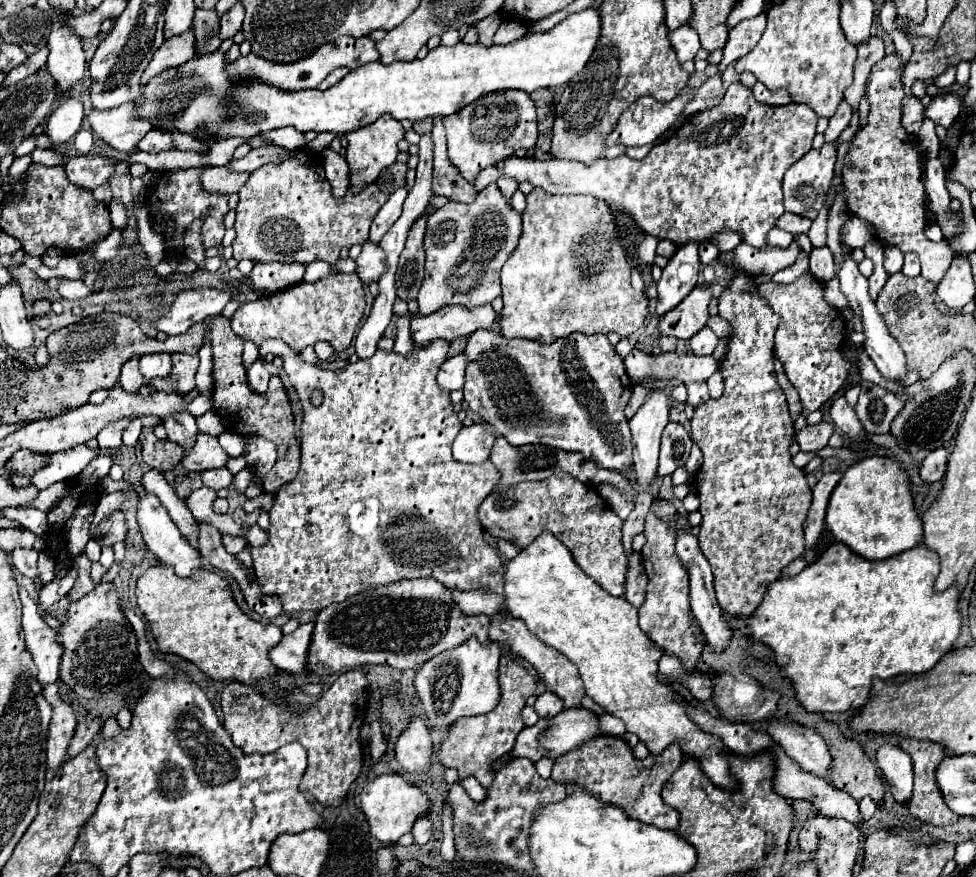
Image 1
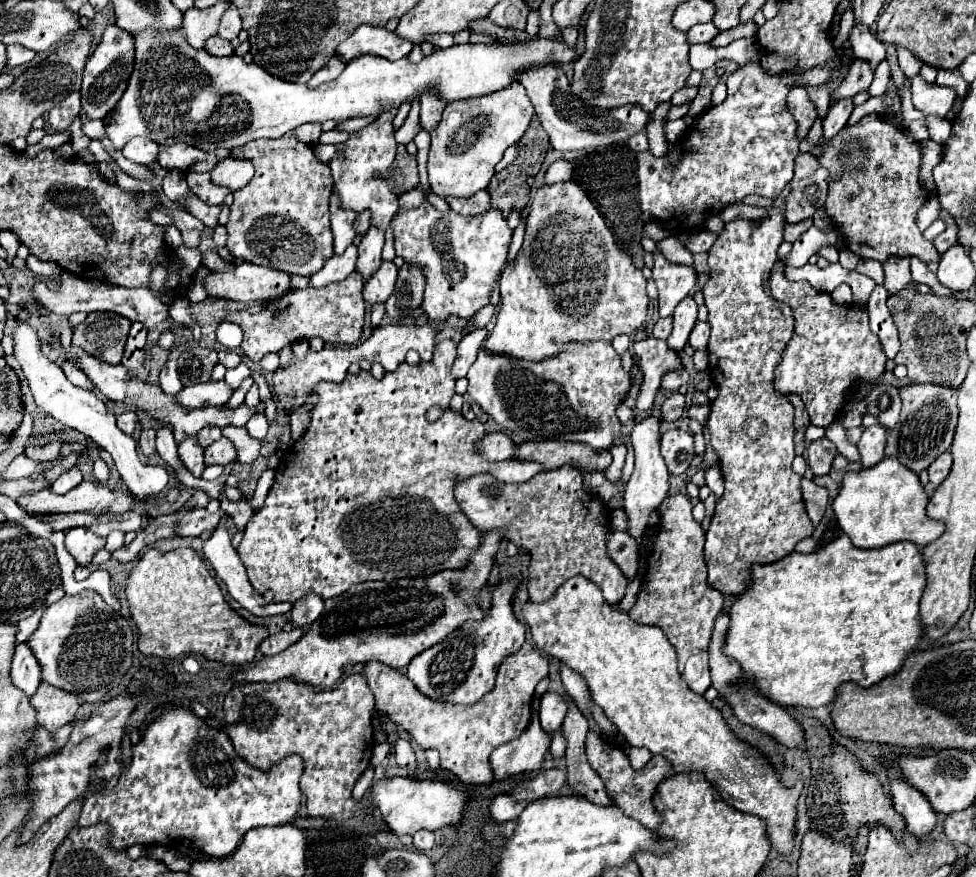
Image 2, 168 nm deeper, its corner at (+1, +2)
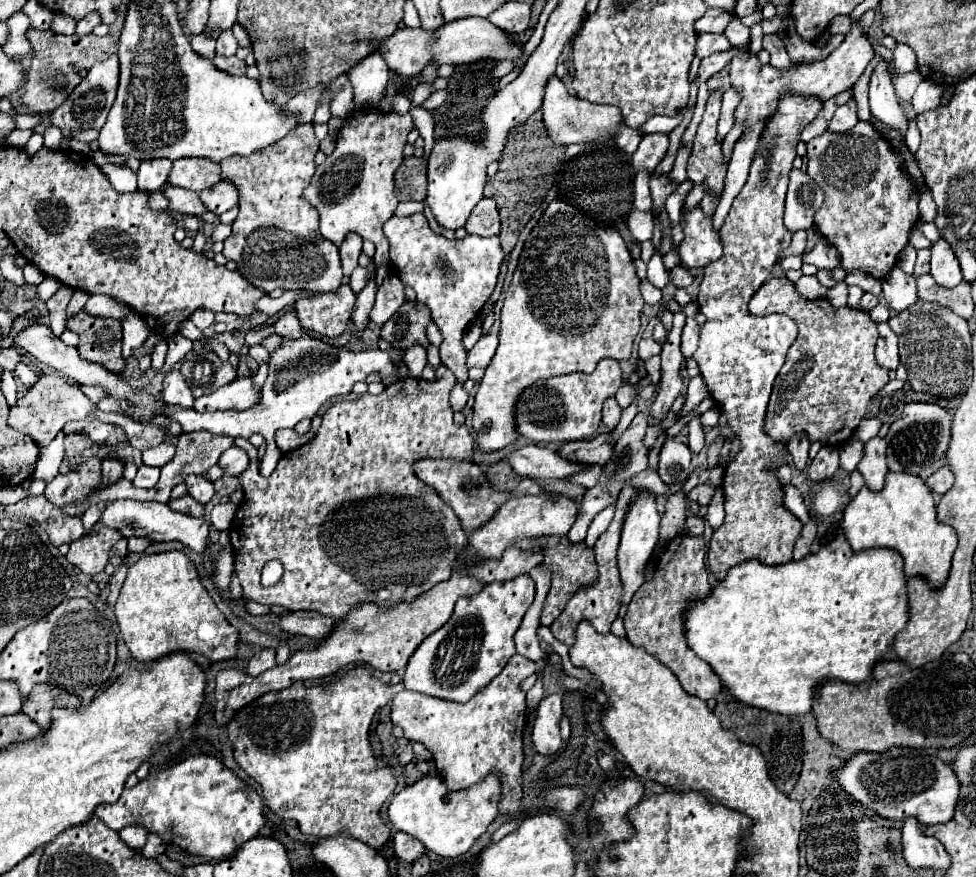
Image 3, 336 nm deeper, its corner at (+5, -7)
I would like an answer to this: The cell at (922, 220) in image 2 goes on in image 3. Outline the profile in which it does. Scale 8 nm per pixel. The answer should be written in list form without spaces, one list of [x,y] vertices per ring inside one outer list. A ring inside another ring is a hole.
[[[920,223],[912,229],[912,233],[910,233],[910,245],[912,247],[916,247],[916,249],[922,249],[922,247],[930,247],[930,241],[924,237],[924,233],[918,229],[920,227]]]

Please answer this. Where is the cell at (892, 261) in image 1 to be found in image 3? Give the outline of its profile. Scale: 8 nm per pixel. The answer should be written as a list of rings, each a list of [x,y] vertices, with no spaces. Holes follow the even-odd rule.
[[[898,265],[882,279],[882,289],[888,307],[892,307],[894,311],[904,311],[906,307],[910,307],[910,303],[918,299],[914,289],[914,277],[906,275]]]

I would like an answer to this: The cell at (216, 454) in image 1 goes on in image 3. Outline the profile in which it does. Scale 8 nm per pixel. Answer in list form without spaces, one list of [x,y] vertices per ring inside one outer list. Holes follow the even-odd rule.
[[[230,447],[228,451],[224,451],[220,455],[218,465],[222,467],[222,471],[226,475],[234,475],[236,477],[248,467],[248,455],[242,449],[238,449],[238,447]]]

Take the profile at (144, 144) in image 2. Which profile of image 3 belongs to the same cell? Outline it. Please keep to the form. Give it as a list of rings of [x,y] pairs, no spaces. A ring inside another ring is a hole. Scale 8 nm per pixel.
[[[144,159],[136,171],[138,175],[138,189],[140,191],[156,191],[160,185],[166,183],[170,173],[170,159]]]

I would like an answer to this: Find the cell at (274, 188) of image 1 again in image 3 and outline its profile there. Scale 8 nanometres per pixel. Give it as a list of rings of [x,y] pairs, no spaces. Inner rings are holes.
[[[304,123],[274,147],[268,147],[268,151],[250,157],[234,155],[220,163],[222,179],[232,181],[240,189],[240,213],[232,223],[232,235],[224,241],[222,255],[236,261],[238,273],[266,293],[278,287],[322,293],[336,291],[342,285],[338,247],[320,235],[318,211],[302,197],[316,171],[316,153],[314,127]]]

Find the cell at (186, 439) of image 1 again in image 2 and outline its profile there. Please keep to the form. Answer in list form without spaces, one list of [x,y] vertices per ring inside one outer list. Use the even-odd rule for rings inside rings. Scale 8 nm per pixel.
[[[186,438],[180,446],[178,446],[178,454],[180,454],[180,460],[184,462],[184,466],[196,476],[196,478],[200,478],[202,476],[202,472],[204,472],[204,452],[202,452],[202,448],[198,446],[198,442],[196,442],[196,438]]]

